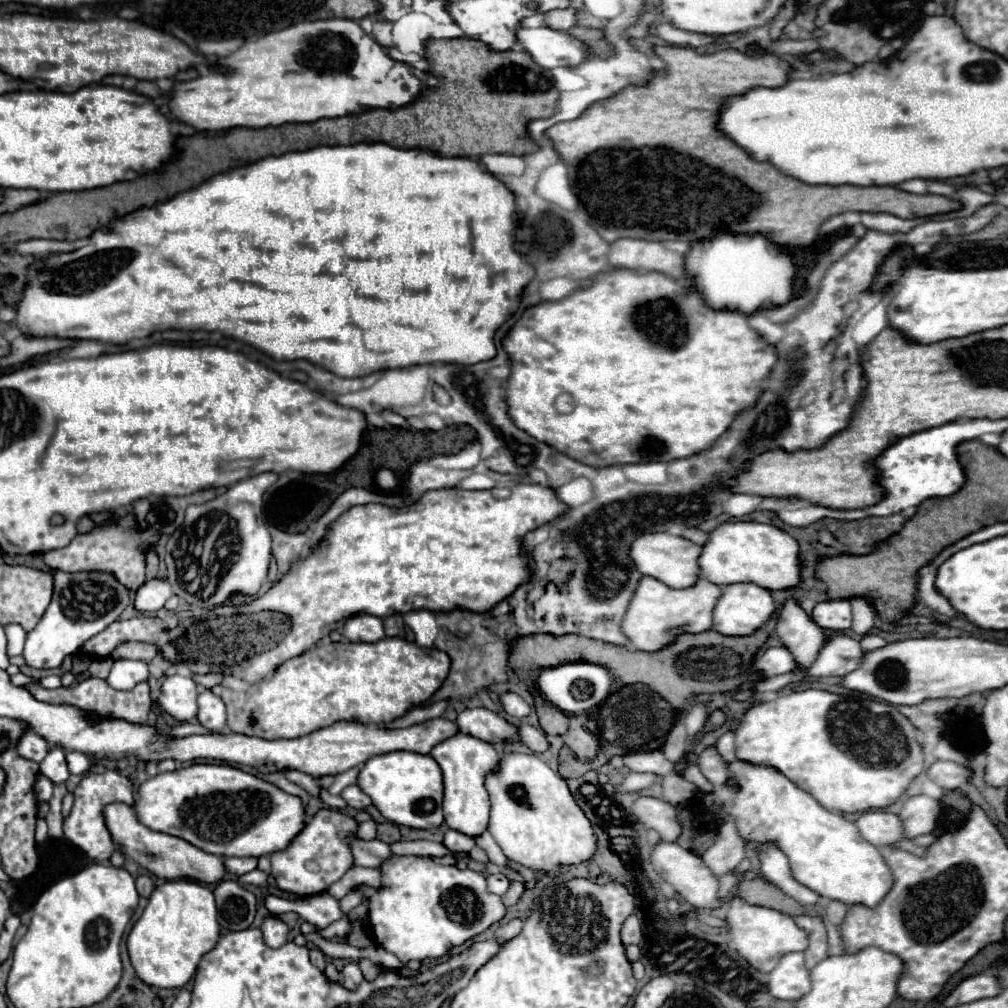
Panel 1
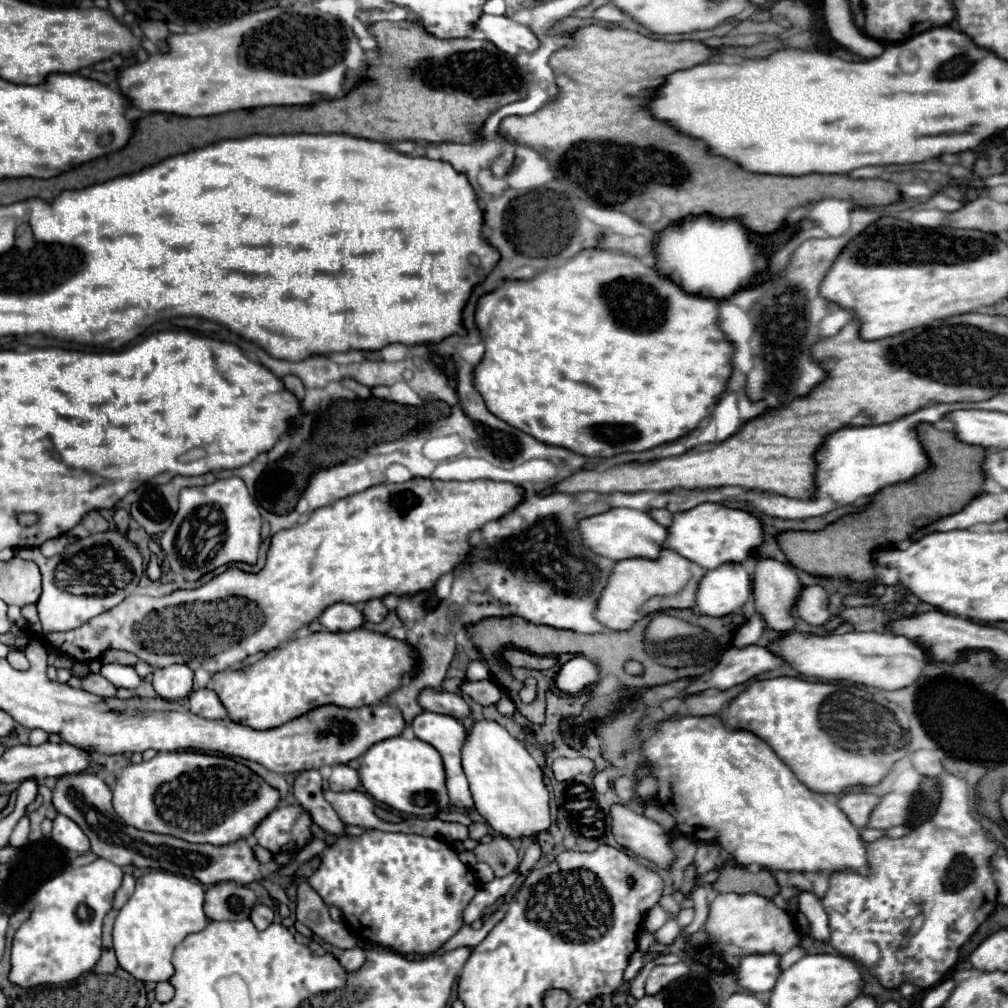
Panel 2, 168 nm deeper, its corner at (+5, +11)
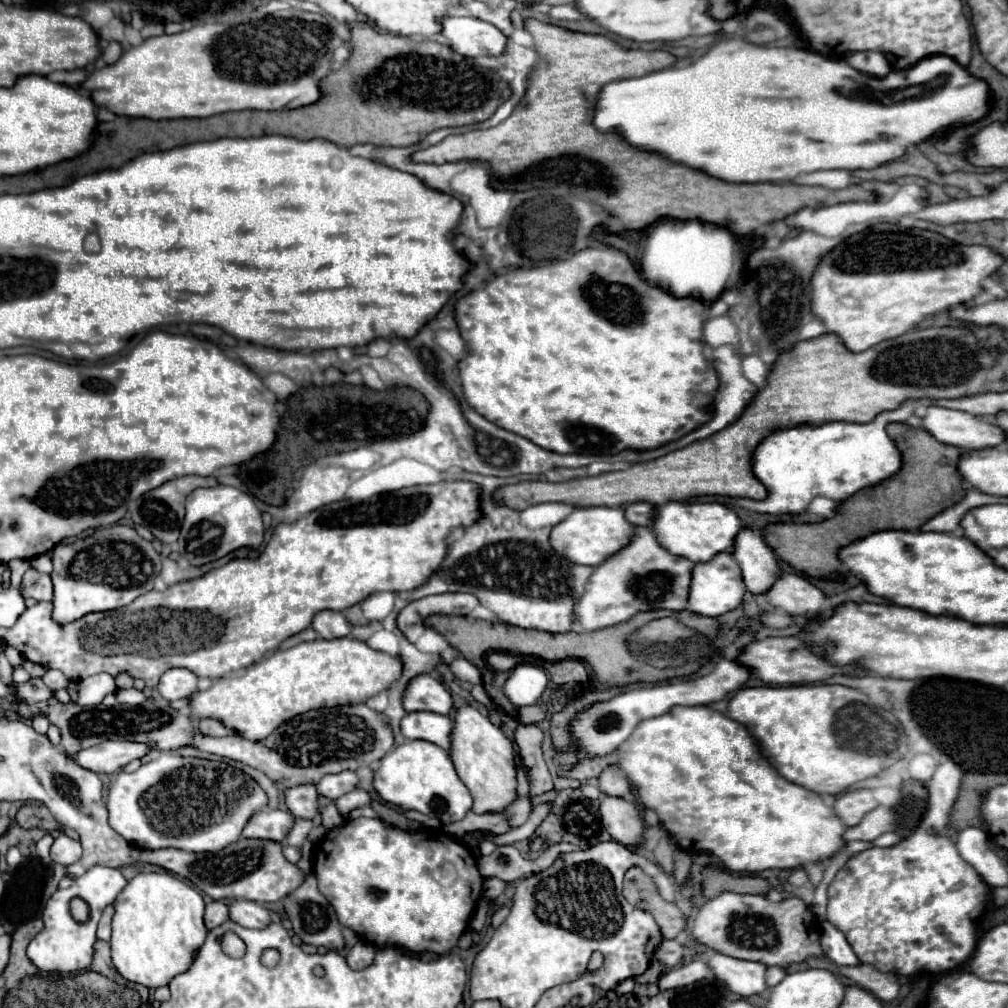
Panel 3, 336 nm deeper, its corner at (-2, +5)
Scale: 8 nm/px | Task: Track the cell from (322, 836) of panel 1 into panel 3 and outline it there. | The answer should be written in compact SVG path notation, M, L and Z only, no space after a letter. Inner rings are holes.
M261 809L249 817L247 825L241 831L241 837L285 841L291 827L293 827L293 815L289 811Z

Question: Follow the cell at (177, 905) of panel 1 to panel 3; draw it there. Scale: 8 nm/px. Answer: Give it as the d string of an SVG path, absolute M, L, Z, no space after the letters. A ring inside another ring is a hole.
M171 872L137 873L117 895L113 907L111 959L127 981L149 989L169 985L173 977L191 967L197 949L205 943L203 897L190 881Z

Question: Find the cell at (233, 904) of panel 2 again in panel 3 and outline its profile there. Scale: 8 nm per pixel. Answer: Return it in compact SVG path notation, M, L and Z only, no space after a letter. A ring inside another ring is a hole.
M213 901L205 907L205 927L207 929L215 929L221 923L225 923L229 919L227 915L227 905L221 901Z

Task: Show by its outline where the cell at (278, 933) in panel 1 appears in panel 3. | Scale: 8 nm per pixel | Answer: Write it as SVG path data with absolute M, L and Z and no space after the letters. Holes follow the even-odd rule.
M245 899L229 903L229 919L251 929L263 929L267 923L271 923L269 911L263 905Z

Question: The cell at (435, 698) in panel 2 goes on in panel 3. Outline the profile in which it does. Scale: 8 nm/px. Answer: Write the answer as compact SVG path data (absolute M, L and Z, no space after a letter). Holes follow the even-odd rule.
M419 673L407 683L401 705L405 711L433 711L433 713L449 715L453 701L451 695L435 677L427 673Z

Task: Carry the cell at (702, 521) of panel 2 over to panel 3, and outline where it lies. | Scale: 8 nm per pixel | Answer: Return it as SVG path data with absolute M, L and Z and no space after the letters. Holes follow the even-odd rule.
M667 501L655 505L653 509L653 527L655 537L663 549L673 555L681 555L693 563L705 563L711 555L719 551L731 553L731 543L739 533L739 517L721 503L685 503L685 501Z

